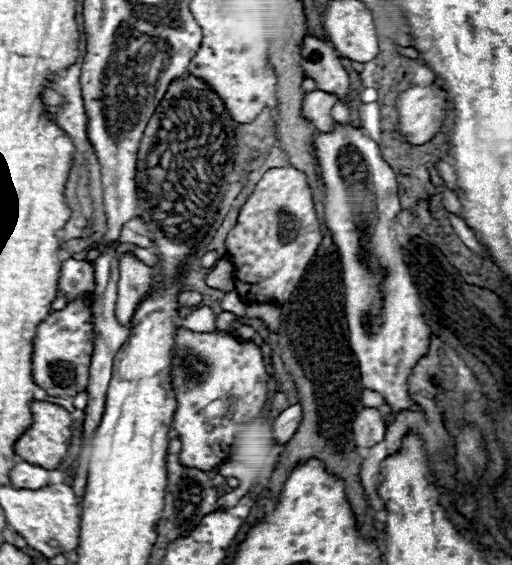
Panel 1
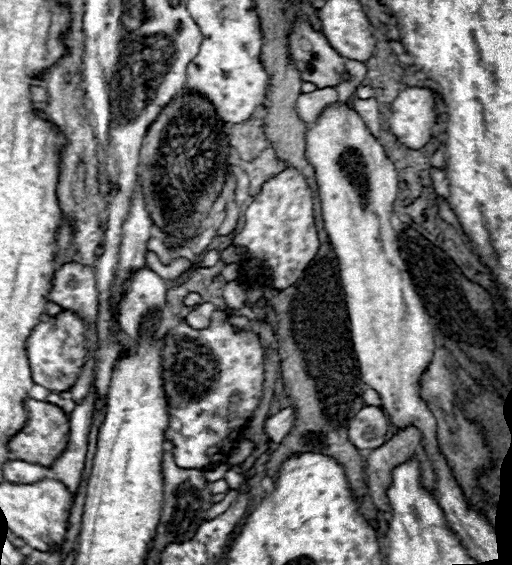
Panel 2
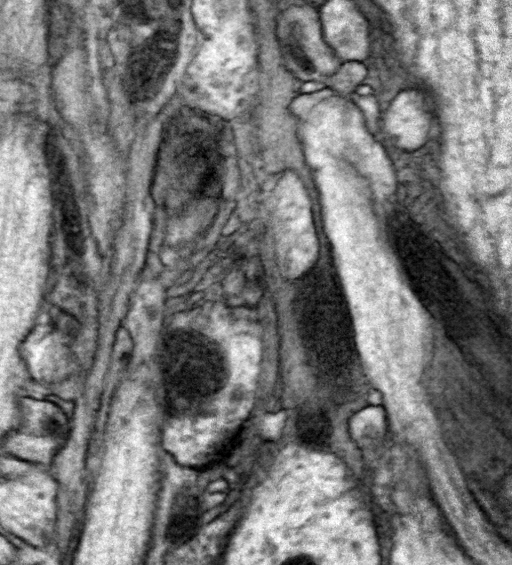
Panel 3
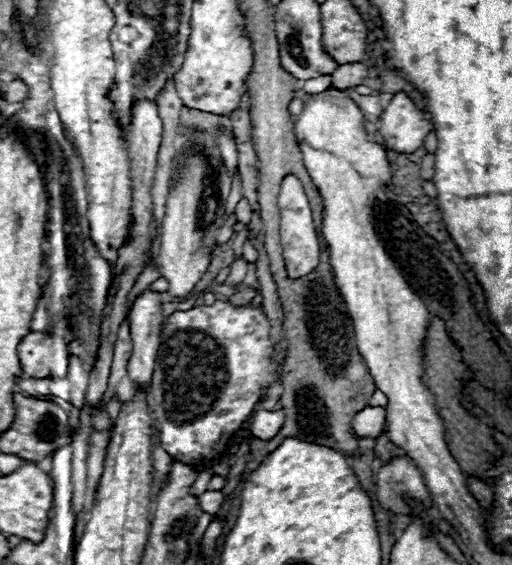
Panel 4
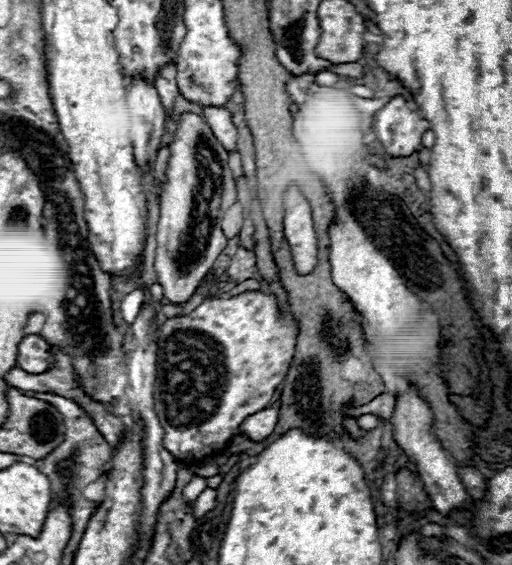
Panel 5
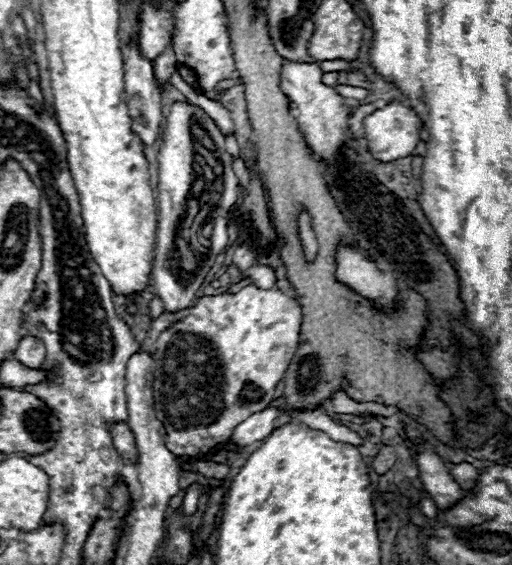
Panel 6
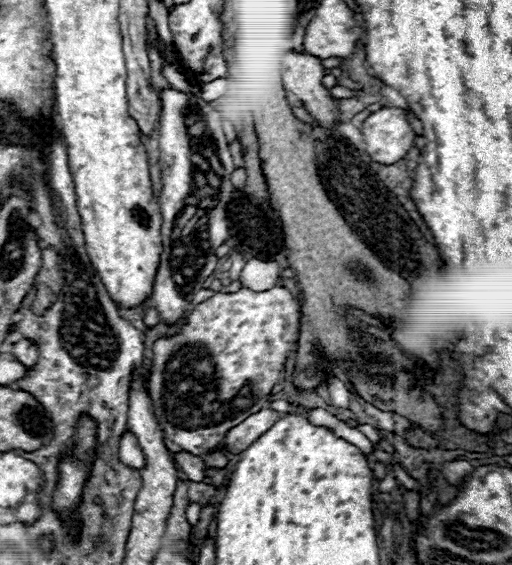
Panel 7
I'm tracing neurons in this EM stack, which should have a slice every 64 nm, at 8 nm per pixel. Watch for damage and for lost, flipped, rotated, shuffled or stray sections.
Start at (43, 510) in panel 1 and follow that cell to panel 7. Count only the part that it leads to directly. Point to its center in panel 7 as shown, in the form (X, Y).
(5, 489)

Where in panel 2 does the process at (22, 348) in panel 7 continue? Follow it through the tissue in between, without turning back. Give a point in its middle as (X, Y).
(56, 351)

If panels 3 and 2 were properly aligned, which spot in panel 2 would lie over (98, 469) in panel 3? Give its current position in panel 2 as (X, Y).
(98, 469)

